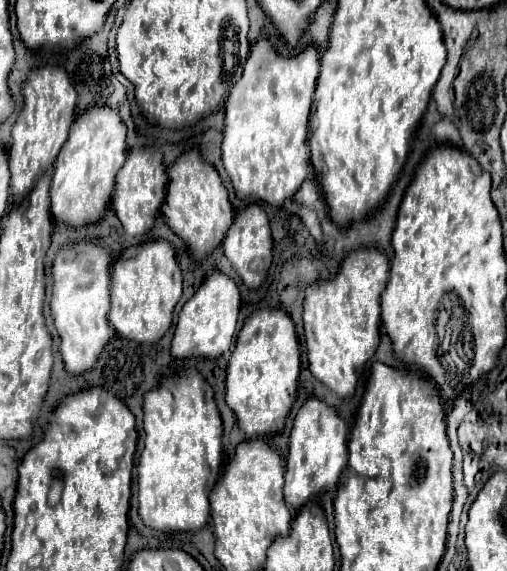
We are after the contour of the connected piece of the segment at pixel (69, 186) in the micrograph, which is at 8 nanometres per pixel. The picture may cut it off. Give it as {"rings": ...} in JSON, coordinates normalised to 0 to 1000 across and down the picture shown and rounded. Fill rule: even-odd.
{"rings":[[[189,186],[185,193],[158,200],[142,217],[138,242],[107,287],[110,298],[99,333],[99,371],[107,385],[138,399],[170,399],[189,392],[221,350],[229,305],[249,284],[249,266],[249,221],[229,193]]]}

